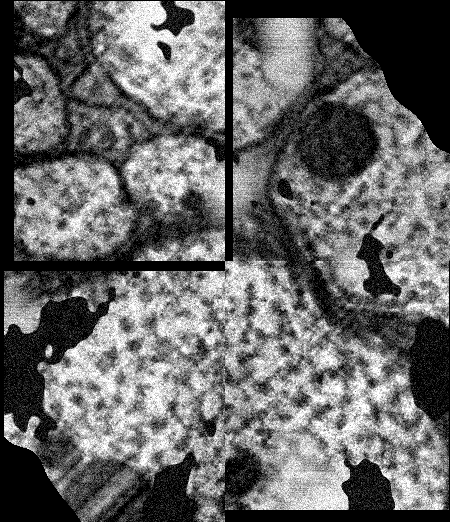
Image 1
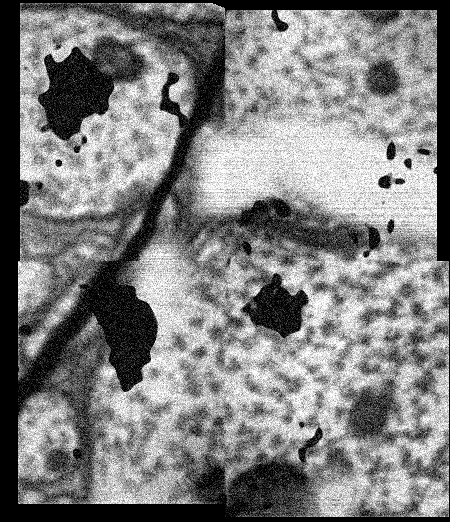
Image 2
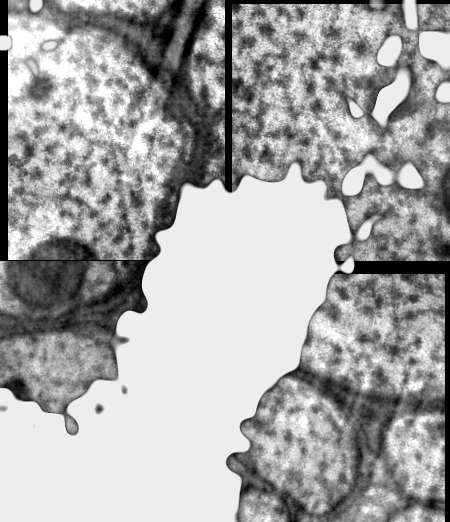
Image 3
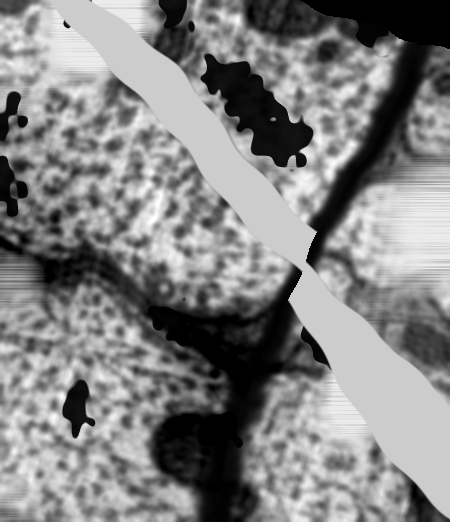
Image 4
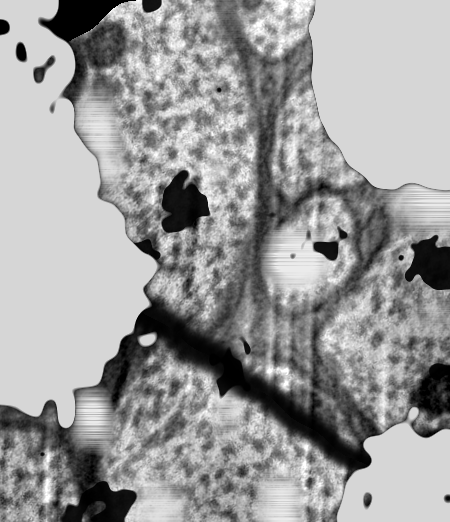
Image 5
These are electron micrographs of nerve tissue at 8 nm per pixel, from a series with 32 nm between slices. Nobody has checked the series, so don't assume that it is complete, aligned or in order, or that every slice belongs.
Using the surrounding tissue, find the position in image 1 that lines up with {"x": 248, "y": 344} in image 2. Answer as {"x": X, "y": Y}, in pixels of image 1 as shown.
{"x": 197, "y": 371}

